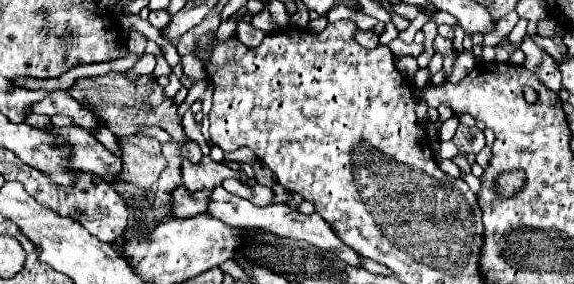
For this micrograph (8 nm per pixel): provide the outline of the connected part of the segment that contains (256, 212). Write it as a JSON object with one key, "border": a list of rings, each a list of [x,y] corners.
{"border":[[[217,187],[213,189],[211,193],[211,199],[209,199],[209,215],[221,219],[223,223],[227,225],[235,225],[235,227],[249,227],[249,229],[265,229],[265,231],[271,231],[275,235],[281,235],[281,237],[289,237],[289,239],[303,239],[307,241],[309,245],[313,247],[319,247],[319,249],[325,249],[333,255],[337,255],[339,259],[351,263],[351,267],[361,267],[361,259],[355,251],[351,251],[345,243],[341,243],[341,239],[333,233],[331,227],[327,227],[327,223],[323,219],[319,219],[317,213],[311,213],[311,215],[303,215],[303,213],[297,213],[295,209],[291,209],[289,205],[285,203],[279,203],[279,205],[267,205],[267,207],[255,207],[253,203],[241,199],[241,197],[235,197],[231,193],[227,193],[223,187]]]}

